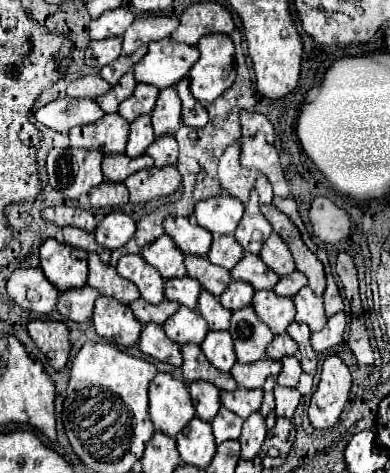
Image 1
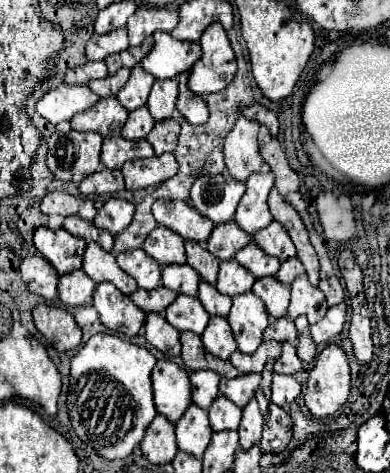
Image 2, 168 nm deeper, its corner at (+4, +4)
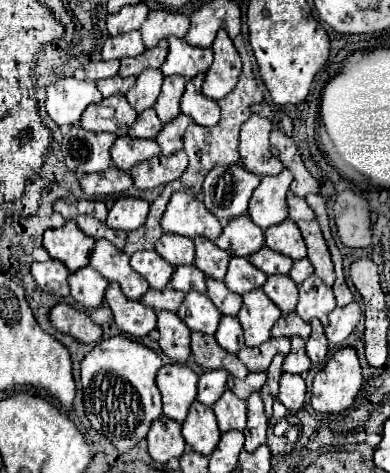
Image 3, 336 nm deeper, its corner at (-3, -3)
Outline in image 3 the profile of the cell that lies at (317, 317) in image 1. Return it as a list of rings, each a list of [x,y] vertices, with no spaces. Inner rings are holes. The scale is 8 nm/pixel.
[[[310,276],[308,280],[304,280],[304,284],[300,284],[298,288],[300,288],[300,300],[296,306],[296,314],[304,322],[312,322],[314,318],[318,318],[322,326],[326,326],[328,314],[336,308],[332,290],[324,286],[322,280],[316,276]]]

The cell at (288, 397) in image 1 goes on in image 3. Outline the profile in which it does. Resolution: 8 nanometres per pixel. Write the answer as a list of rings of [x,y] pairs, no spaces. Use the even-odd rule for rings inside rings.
[[[284,372],[280,376],[280,394],[278,400],[290,410],[296,412],[304,406],[304,398],[306,398],[306,384],[302,376],[292,376],[288,372]]]

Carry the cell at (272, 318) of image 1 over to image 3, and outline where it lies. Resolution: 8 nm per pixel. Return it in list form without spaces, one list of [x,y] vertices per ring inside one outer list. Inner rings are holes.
[[[270,276],[262,290],[280,308],[282,314],[294,312],[298,304],[298,286],[292,284],[290,276]]]

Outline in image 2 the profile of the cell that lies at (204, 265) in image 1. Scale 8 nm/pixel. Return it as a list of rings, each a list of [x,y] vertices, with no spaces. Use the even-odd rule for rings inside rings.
[[[185,241],[185,251],[187,251],[187,263],[211,285],[217,281],[217,269],[219,269],[219,259],[213,257],[201,243],[197,241]]]

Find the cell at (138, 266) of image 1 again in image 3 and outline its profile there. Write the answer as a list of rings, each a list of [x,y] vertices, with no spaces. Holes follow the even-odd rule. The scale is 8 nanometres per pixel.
[[[142,250],[132,254],[130,266],[148,280],[152,290],[164,290],[174,272],[174,268],[164,258],[160,258],[154,250]]]

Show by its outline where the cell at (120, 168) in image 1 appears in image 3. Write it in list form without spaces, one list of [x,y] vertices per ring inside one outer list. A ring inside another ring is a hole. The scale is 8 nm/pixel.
[[[130,136],[116,138],[112,146],[112,164],[120,170],[130,170],[134,164],[150,160],[160,154],[160,148],[154,140],[140,140]]]

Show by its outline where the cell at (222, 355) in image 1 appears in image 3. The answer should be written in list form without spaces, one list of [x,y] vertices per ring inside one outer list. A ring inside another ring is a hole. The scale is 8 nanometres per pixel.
[[[224,316],[220,320],[220,326],[214,334],[216,342],[228,352],[228,354],[236,354],[238,350],[244,348],[244,336],[242,336],[242,328],[240,322],[236,320],[236,316]]]

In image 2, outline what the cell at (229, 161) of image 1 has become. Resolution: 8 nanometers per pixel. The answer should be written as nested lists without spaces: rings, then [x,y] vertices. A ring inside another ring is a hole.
[[[241,115],[225,137],[225,165],[229,175],[239,181],[245,181],[253,173],[269,173],[269,165],[257,149],[257,129],[259,123],[255,119]]]

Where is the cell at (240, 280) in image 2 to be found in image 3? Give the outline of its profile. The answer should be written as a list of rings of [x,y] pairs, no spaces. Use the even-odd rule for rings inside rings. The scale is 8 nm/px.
[[[232,258],[224,284],[228,290],[236,292],[236,294],[246,294],[250,290],[262,288],[262,284],[266,282],[266,274],[260,272],[256,266],[252,266],[248,262],[248,258]]]

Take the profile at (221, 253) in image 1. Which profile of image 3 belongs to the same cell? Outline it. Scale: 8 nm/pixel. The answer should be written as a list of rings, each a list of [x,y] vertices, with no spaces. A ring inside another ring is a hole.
[[[236,218],[224,226],[216,246],[230,256],[252,256],[264,246],[264,230],[256,228],[248,218]]]

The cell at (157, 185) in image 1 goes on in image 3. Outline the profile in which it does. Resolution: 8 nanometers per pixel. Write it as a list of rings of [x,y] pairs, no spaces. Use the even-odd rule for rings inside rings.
[[[180,150],[172,156],[156,156],[152,160],[140,162],[130,170],[130,176],[134,180],[134,186],[138,190],[152,190],[156,186],[168,184],[172,180],[178,180],[188,166],[186,152]]]

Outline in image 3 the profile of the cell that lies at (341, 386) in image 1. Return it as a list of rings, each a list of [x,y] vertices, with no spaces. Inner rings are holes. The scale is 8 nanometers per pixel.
[[[340,348],[314,376],[310,404],[316,412],[340,414],[348,410],[362,386],[362,370],[354,348]]]

